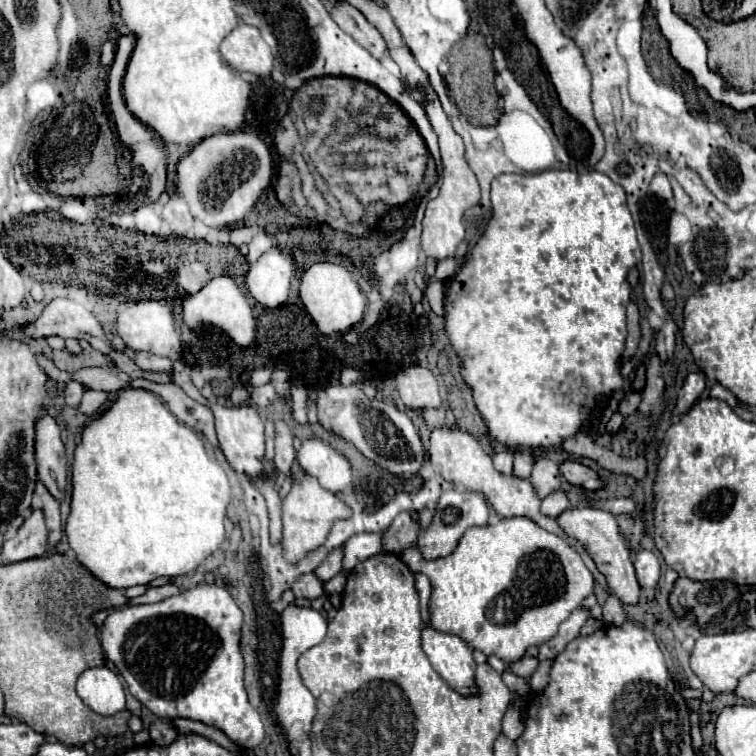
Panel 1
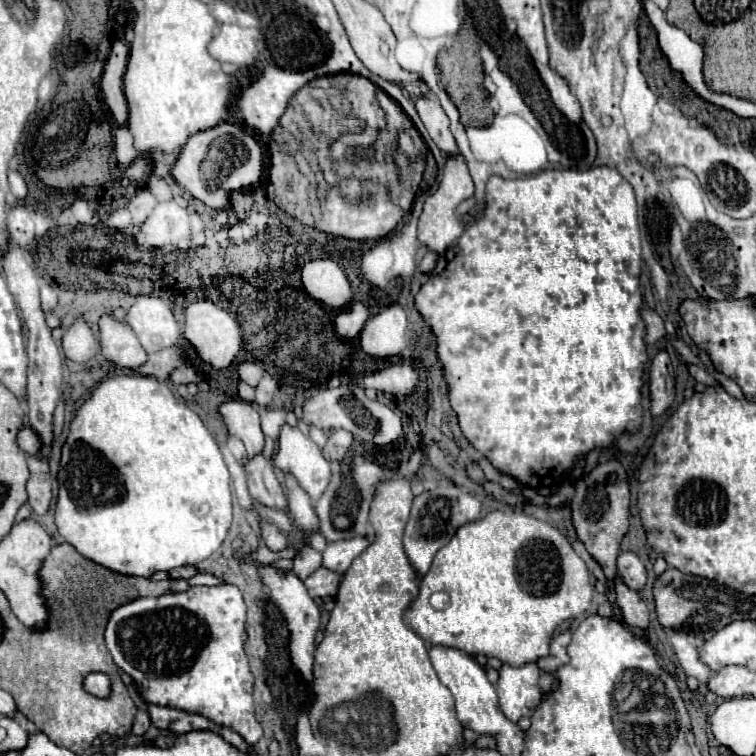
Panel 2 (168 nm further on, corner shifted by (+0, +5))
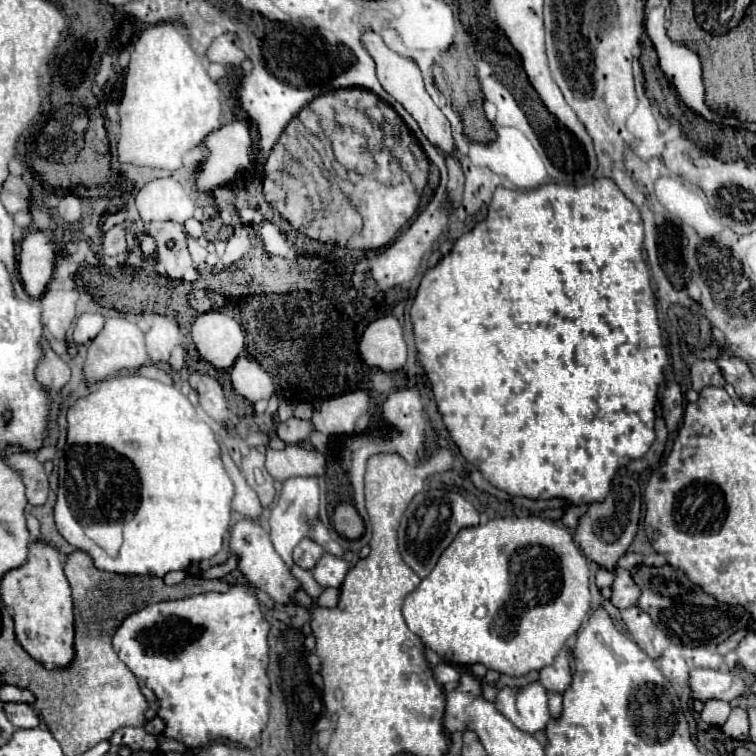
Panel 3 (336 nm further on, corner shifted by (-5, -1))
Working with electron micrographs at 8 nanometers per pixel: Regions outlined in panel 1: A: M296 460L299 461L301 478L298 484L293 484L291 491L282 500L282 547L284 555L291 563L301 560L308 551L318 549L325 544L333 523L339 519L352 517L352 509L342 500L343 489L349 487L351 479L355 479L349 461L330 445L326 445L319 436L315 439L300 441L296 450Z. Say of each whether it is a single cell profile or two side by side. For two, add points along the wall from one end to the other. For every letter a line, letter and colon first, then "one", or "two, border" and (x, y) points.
A: two, border (301, 474), (304, 473), (314, 477), (325, 489), (342, 495)

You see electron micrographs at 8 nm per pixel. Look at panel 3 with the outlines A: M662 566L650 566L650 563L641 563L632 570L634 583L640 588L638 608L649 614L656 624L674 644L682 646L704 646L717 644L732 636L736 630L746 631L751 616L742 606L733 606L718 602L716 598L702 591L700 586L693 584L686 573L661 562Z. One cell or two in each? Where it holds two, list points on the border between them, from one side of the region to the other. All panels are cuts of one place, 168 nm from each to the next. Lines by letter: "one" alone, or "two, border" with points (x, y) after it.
A: one

